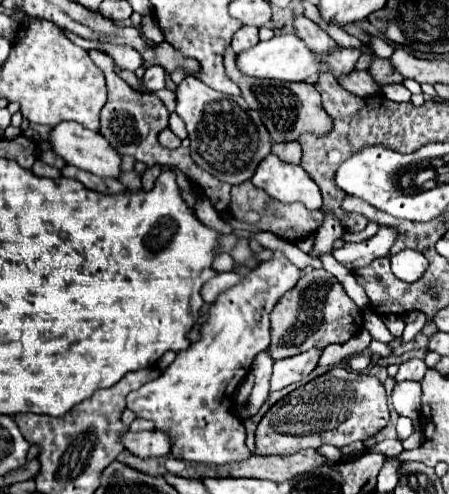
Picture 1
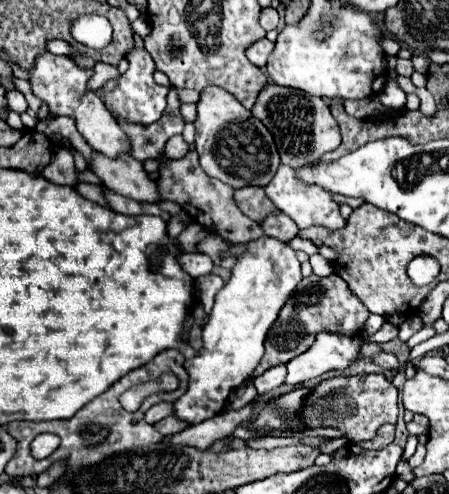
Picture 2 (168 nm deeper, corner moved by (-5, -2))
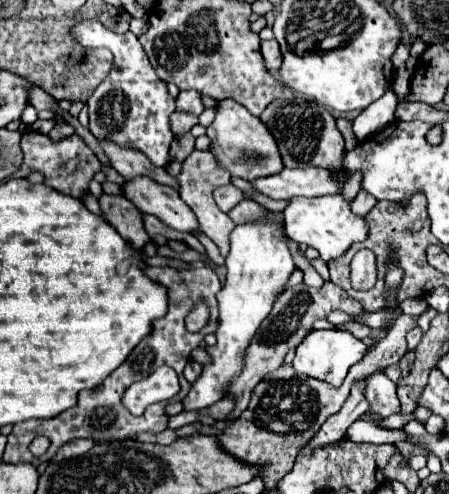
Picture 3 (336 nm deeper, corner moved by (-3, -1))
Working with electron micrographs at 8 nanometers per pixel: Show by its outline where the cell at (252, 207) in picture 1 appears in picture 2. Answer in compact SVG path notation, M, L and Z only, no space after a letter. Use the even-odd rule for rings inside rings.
M236 190L234 200L240 206L240 210L256 222L262 222L264 216L274 212L274 206L272 206L270 198L266 196L266 192L240 192L240 190Z

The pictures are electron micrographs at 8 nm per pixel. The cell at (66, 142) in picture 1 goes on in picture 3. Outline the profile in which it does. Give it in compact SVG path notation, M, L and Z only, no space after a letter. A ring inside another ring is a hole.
M136 177L126 181L124 197L130 199L142 213L156 215L162 223L176 231L190 235L200 233L196 215L172 187L154 183L150 177Z

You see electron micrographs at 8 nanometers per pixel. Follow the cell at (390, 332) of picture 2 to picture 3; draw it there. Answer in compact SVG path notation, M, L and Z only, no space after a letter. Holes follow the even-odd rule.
M348 321L348 323L344 323L344 325L338 325L336 329L344 329L344 331L352 333L352 335L354 335L354 337L358 337L358 339L364 339L364 337L368 337L368 335L370 335L370 331L372 331L368 325L354 323L354 321Z

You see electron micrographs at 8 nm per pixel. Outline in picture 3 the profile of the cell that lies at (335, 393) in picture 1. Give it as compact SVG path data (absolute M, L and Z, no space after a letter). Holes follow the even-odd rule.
M374 373L366 379L366 399L370 401L370 413L386 418L400 413L397 385L392 383L384 373Z

